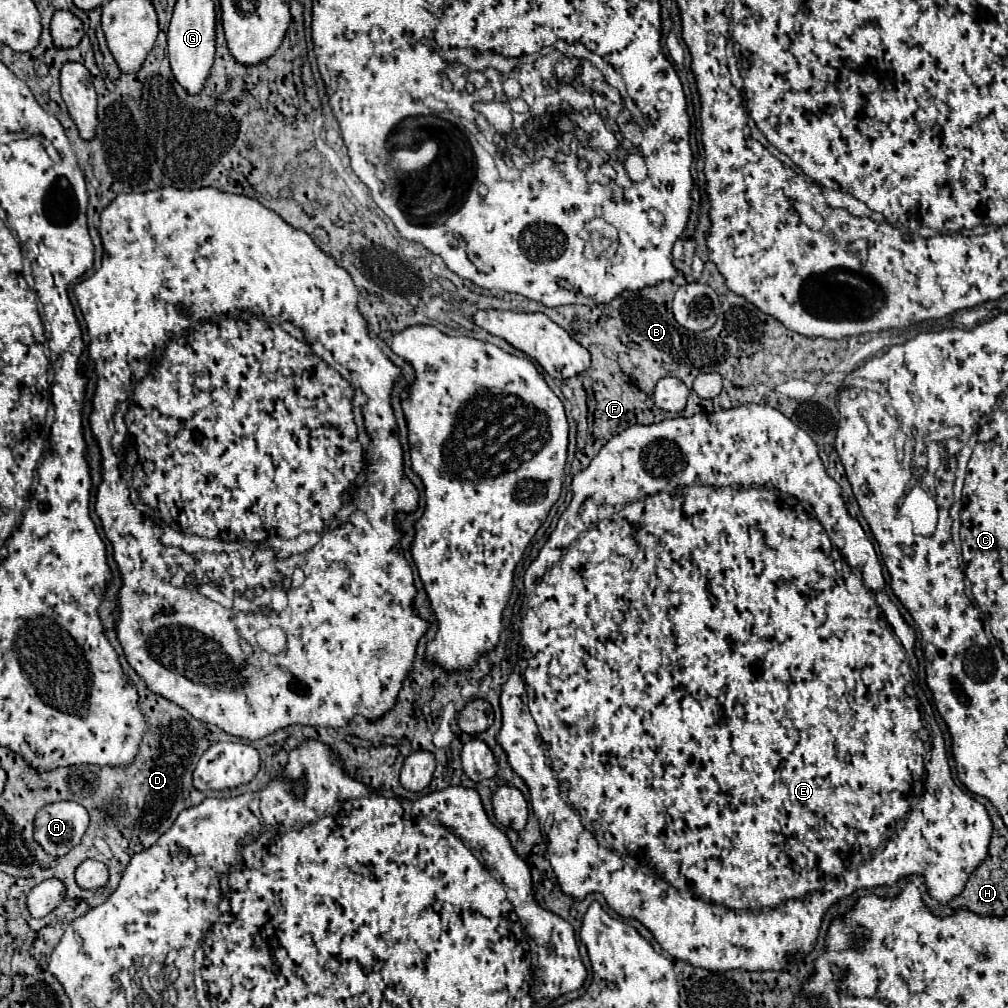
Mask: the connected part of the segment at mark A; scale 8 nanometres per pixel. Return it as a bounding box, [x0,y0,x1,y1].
[35,801,89,855]

